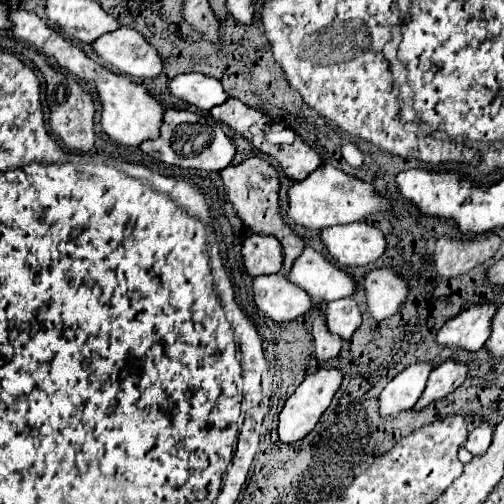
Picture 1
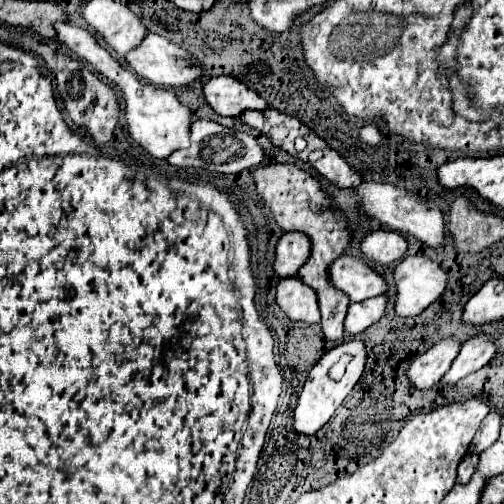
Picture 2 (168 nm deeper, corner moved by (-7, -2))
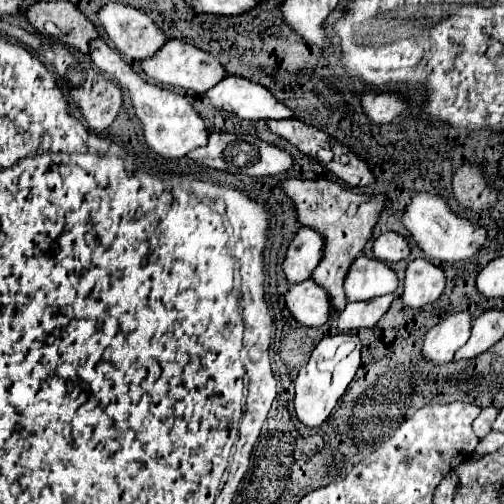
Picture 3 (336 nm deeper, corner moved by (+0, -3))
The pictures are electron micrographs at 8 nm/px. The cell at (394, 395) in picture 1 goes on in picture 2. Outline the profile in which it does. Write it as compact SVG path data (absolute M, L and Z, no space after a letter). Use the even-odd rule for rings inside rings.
M454 336L442 338L432 348L428 348L424 354L416 356L410 364L410 380L416 388L430 388L446 374L450 368L450 362L458 356L460 342Z

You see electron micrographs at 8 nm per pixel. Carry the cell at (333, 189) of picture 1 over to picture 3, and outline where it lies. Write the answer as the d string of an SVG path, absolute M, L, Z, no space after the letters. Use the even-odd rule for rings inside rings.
M415 193L405 207L401 215L401 225L411 233L415 239L417 247L429 257L429 259L439 259L439 261L463 261L469 259L477 253L477 249L483 245L487 233L485 229L473 225L467 219L457 217L447 203L431 193Z

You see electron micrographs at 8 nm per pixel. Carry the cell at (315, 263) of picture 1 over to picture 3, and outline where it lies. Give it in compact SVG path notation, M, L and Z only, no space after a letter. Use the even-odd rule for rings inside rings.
M359 255L349 267L343 287L349 301L367 301L393 293L397 289L397 275L383 261Z

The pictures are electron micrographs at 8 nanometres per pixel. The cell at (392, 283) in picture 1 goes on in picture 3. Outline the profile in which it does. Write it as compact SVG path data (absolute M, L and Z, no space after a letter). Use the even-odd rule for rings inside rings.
M413 259L407 263L405 269L405 289L403 289L403 303L411 309L419 309L431 305L439 299L445 289L445 275L443 269L435 267L427 259Z

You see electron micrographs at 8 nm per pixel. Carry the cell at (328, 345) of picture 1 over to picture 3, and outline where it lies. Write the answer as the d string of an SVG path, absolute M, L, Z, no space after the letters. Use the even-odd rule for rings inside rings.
M289 177L279 183L279 187L287 193L287 197L293 201L297 219L301 225L311 227L325 239L323 247L323 259L315 267L311 279L329 291L329 297L333 299L333 319L345 309L345 293L343 293L343 277L349 269L349 265L355 261L355 257L361 253L365 247L367 239L371 237L371 229L379 219L379 211L385 207L385 197L383 195L357 195L335 181L329 179L295 179Z

